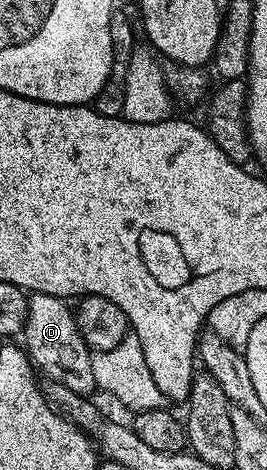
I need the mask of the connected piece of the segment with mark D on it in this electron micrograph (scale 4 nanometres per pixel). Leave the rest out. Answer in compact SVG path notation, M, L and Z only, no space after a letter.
M33 293L27 301L28 312L23 322L22 346L29 359L39 369L40 366L44 369L45 379L66 384L66 388L76 394L91 395L91 390L95 391L98 386L98 373L92 367L93 351L88 349L76 326L73 307L65 299L49 294Z

